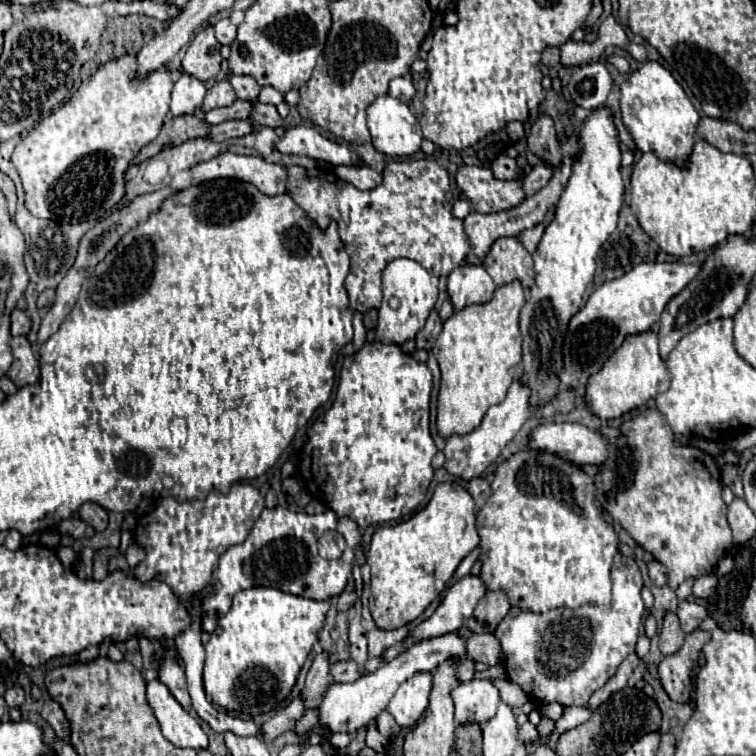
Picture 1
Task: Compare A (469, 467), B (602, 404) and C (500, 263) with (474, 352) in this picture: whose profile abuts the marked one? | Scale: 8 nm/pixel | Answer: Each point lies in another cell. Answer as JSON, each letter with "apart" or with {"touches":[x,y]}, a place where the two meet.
{"A":{"touches":[485,413]},"B":"apart","C":{"touches":[512,282]}}

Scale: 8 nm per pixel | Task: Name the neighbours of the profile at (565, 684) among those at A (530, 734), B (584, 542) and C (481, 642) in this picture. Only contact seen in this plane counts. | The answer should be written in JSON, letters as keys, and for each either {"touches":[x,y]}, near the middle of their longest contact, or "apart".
{"A":"apart","B":{"touches":[578,606]},"C":{"touches":[501,647]}}

